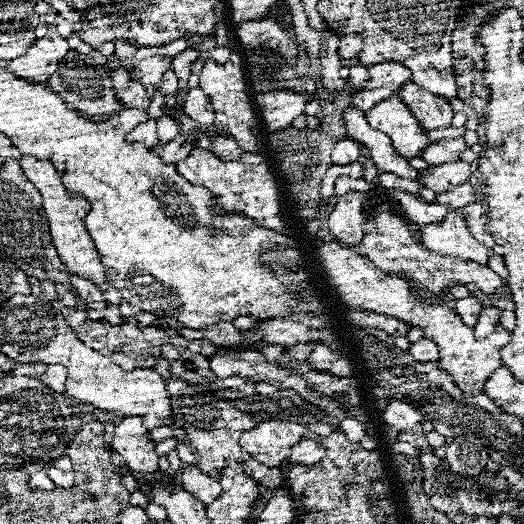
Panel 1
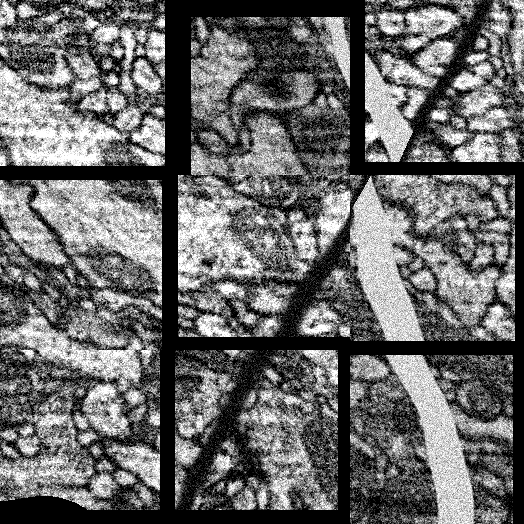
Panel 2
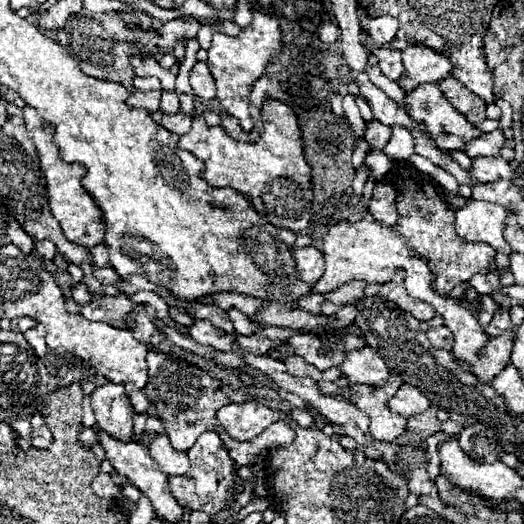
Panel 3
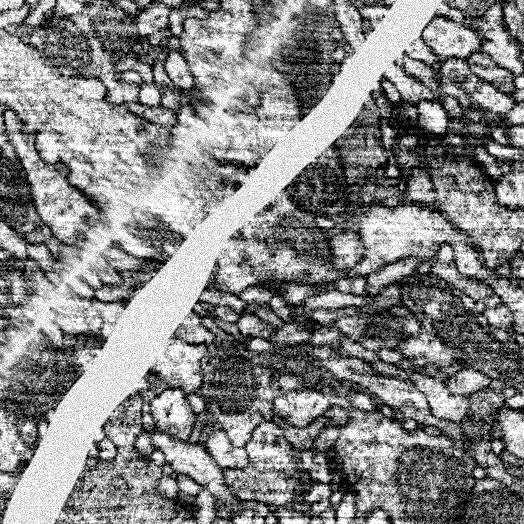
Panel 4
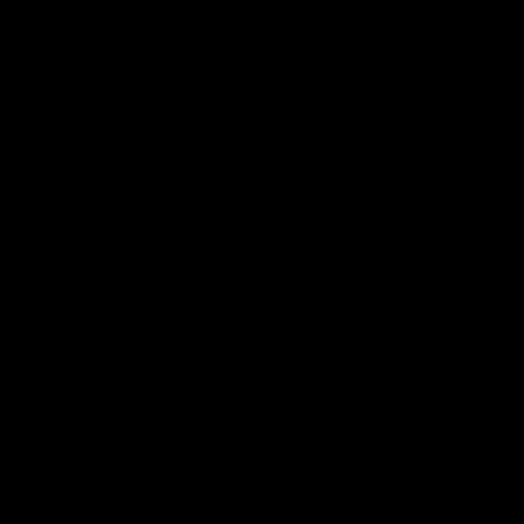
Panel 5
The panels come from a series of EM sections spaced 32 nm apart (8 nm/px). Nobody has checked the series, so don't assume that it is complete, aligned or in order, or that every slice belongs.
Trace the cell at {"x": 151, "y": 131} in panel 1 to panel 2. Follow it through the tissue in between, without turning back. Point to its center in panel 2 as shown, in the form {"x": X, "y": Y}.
{"x": 96, "y": 102}

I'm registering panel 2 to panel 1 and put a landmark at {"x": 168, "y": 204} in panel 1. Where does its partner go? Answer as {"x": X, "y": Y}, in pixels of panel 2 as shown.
{"x": 123, "y": 186}

